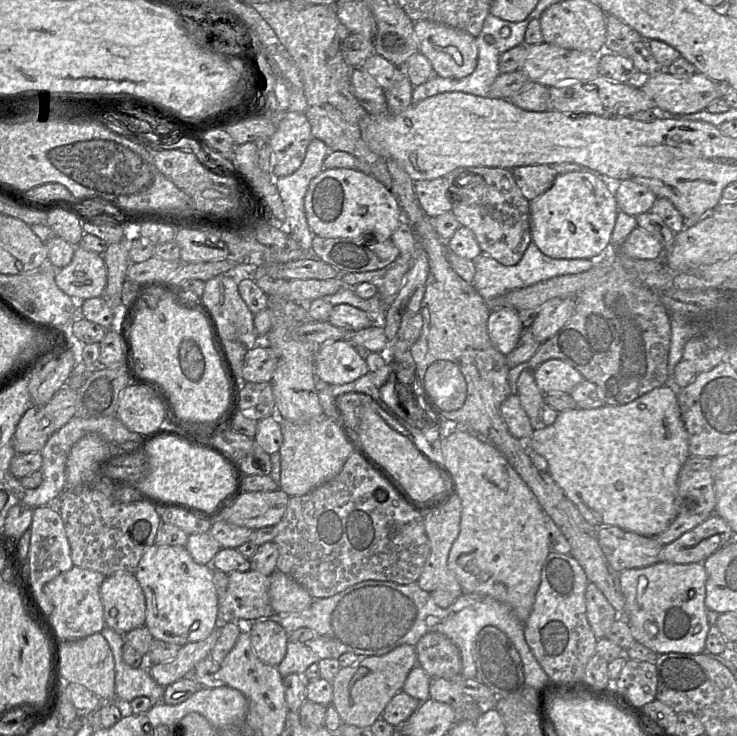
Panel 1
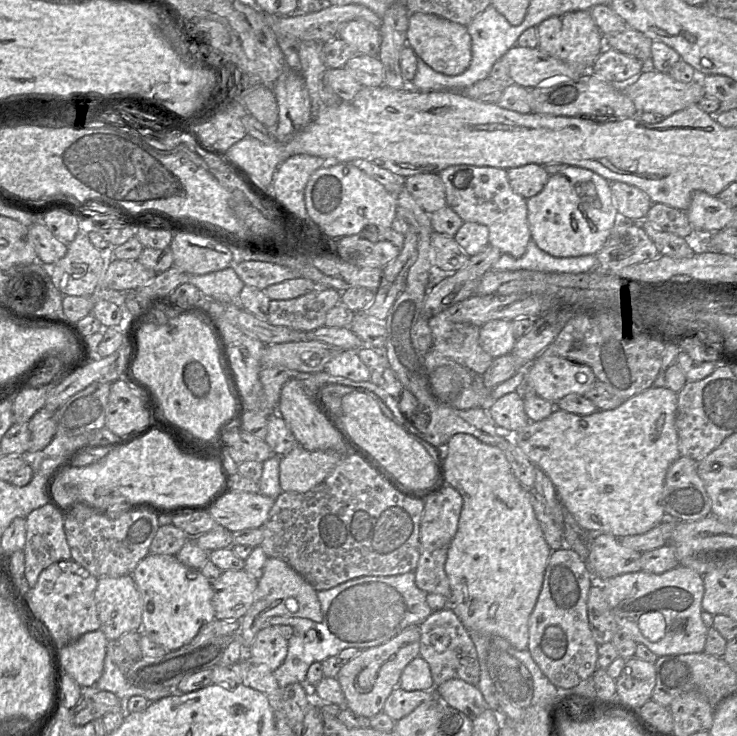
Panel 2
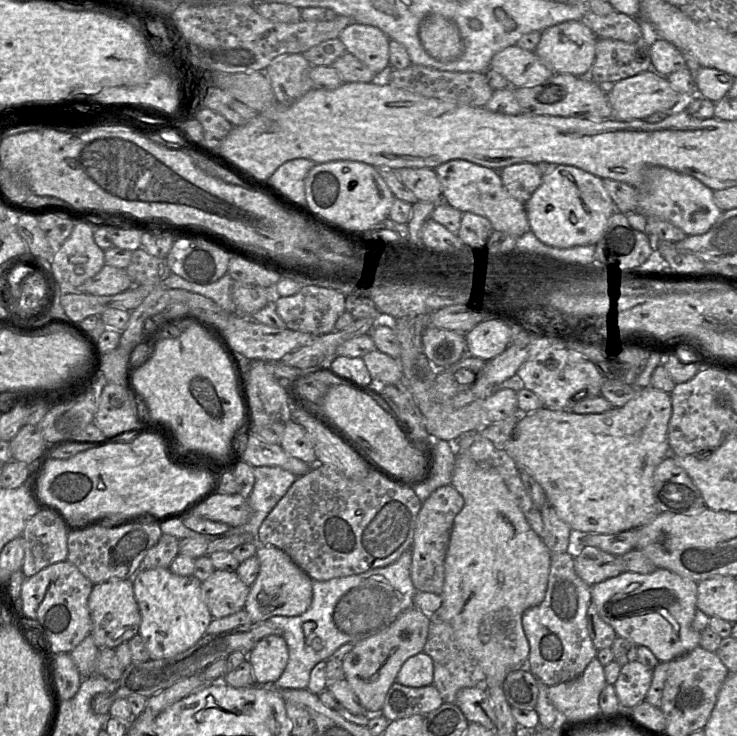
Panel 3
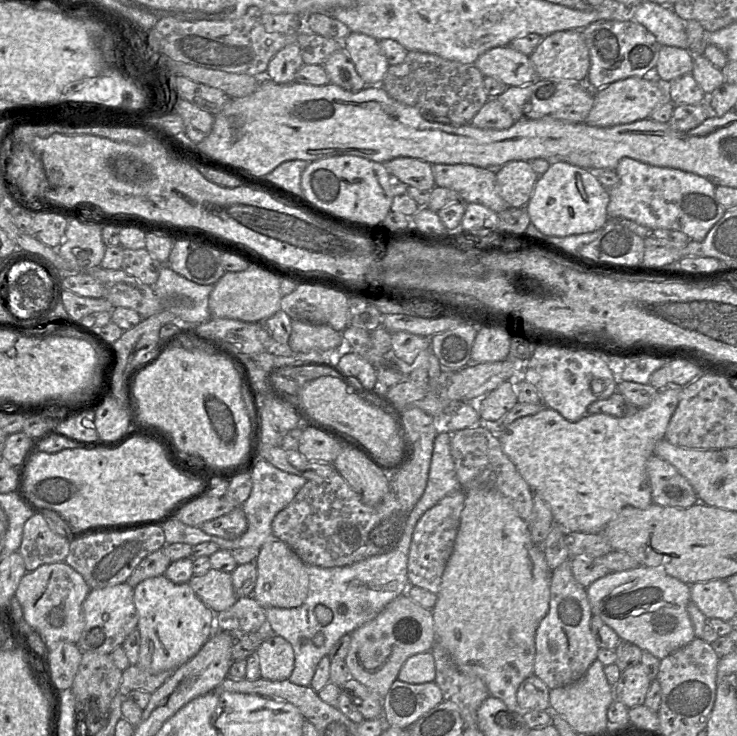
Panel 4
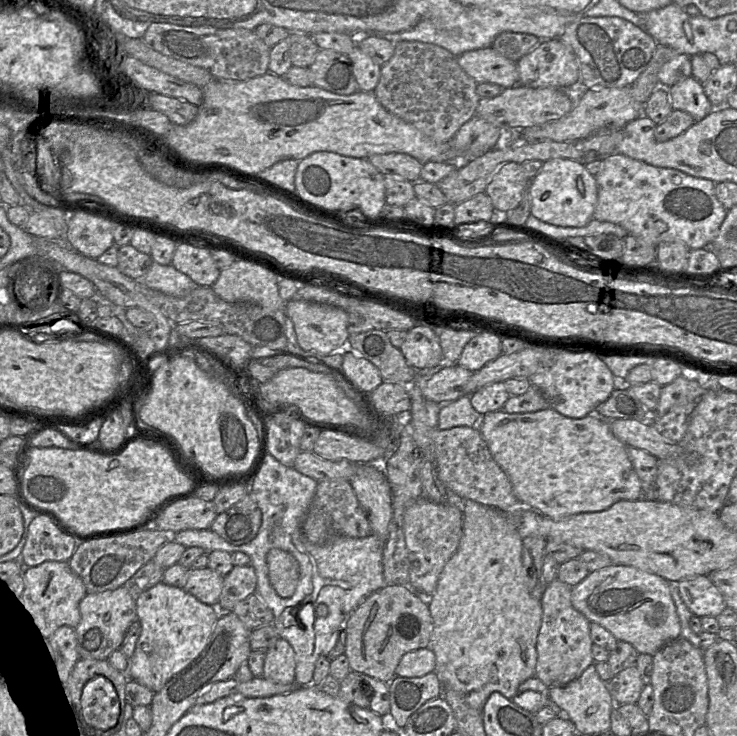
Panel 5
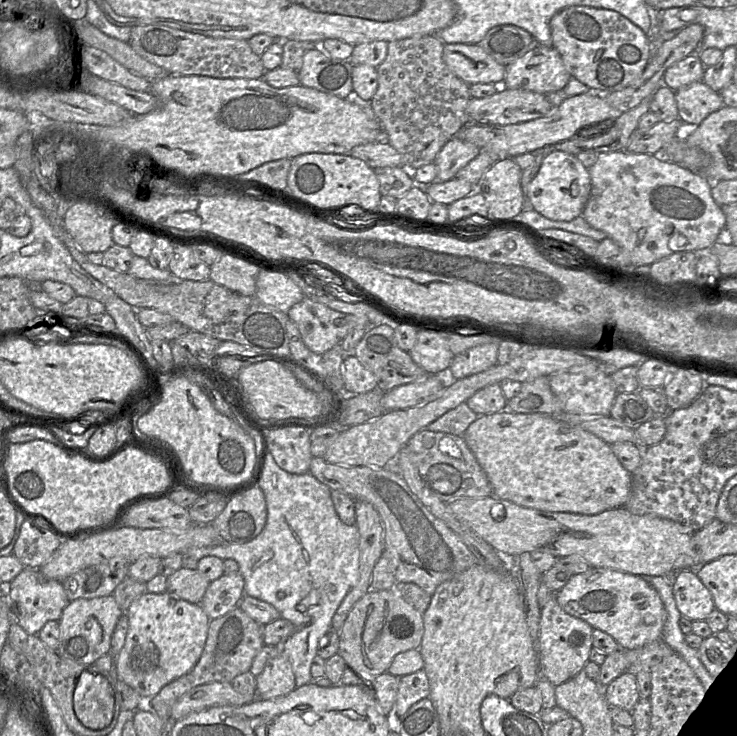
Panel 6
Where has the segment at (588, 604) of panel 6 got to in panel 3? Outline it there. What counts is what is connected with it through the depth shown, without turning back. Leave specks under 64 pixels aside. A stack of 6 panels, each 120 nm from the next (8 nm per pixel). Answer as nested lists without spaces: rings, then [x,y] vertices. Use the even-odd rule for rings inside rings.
[[[657,568],[654,572],[650,574],[639,574],[627,571],[623,572],[618,576],[608,578],[598,584],[591,586],[591,602],[595,604],[600,618],[614,629],[618,637],[625,638],[634,643],[636,646],[647,647],[654,654],[659,662],[669,662],[675,658],[685,655],[697,646],[700,646],[701,632],[697,631],[694,628],[694,618],[695,612],[697,610],[697,586],[698,583],[694,582],[693,580],[682,577],[666,569]]]

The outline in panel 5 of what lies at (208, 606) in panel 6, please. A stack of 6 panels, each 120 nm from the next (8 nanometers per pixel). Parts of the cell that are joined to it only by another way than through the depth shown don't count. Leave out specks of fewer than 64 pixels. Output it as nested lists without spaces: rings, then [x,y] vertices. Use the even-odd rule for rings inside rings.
[[[251,565],[234,566],[224,577],[223,588],[216,608],[220,613],[230,612],[240,601],[256,594],[257,576]]]

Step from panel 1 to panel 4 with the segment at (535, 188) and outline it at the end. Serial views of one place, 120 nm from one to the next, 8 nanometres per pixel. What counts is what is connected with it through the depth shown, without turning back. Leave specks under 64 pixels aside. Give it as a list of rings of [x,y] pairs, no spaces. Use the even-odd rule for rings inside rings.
[[[510,161],[495,170],[498,193],[508,208],[522,208],[529,202],[538,175],[530,161]]]

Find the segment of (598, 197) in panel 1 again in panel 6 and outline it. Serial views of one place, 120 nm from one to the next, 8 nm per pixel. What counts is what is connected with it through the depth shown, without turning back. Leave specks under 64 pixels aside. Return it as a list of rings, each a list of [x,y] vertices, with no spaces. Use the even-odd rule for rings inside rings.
[[[552,150],[545,154],[537,174],[528,185],[528,206],[547,219],[569,222],[582,215],[590,192],[589,170],[575,155]]]

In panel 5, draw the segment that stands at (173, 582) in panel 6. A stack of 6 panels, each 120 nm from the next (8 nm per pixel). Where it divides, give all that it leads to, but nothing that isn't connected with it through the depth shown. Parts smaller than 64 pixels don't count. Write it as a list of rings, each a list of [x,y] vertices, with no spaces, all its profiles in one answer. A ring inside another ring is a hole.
[[[208,567],[189,569],[183,589],[195,596],[200,602],[216,607],[222,592],[224,577]]]

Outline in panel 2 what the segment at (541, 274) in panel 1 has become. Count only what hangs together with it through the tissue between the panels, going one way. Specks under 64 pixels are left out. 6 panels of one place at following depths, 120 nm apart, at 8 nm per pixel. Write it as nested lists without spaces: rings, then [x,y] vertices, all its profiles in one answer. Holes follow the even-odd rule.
[[[531,239],[524,255],[514,258],[502,254],[490,270],[530,270],[546,273],[586,273],[597,266],[596,255],[557,258],[541,250]]]

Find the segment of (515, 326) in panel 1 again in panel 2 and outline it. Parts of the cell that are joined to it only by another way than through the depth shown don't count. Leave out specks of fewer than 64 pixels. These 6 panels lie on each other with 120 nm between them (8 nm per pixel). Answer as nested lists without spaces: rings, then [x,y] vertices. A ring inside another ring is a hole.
[[[496,319],[480,327],[480,344],[493,358],[510,354],[517,340],[513,333],[513,321]]]

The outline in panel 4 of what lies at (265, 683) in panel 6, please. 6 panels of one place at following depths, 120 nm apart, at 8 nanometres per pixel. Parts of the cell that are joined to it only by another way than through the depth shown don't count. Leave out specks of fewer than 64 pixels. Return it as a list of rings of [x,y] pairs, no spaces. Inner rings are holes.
[[[268,633],[255,653],[259,659],[261,678],[283,681],[290,677],[295,656],[291,644],[285,638]]]

